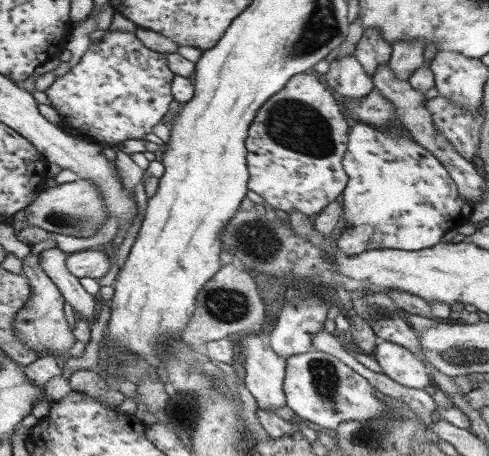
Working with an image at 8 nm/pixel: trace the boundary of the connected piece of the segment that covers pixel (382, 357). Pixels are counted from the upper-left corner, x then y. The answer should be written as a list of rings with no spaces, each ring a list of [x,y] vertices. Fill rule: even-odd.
[[[379,340],[375,359],[395,383],[425,389],[432,379],[424,362],[404,346]]]

